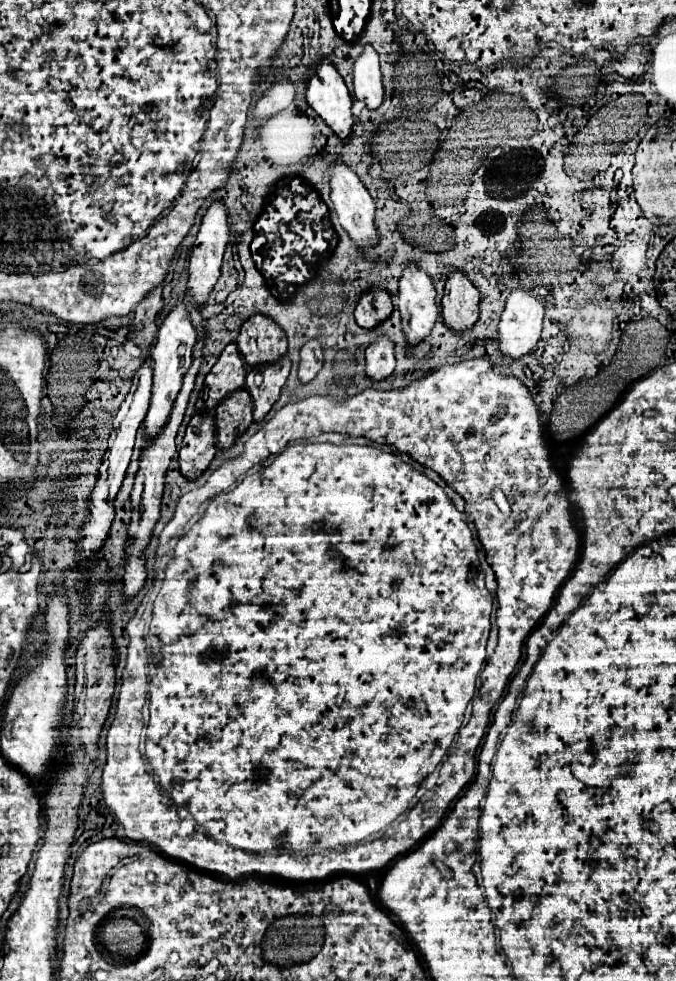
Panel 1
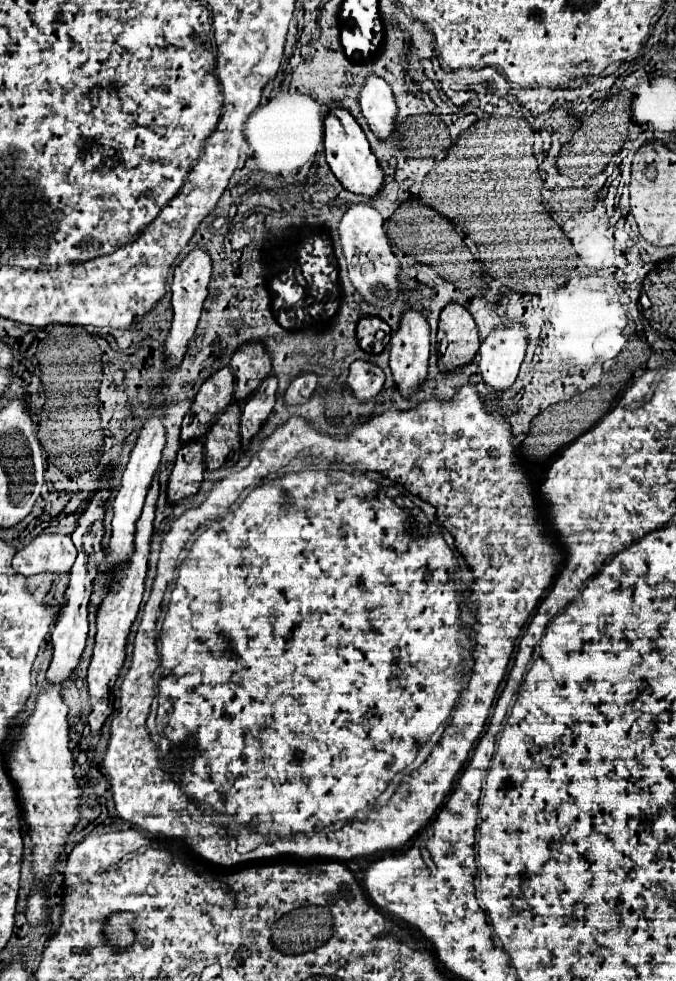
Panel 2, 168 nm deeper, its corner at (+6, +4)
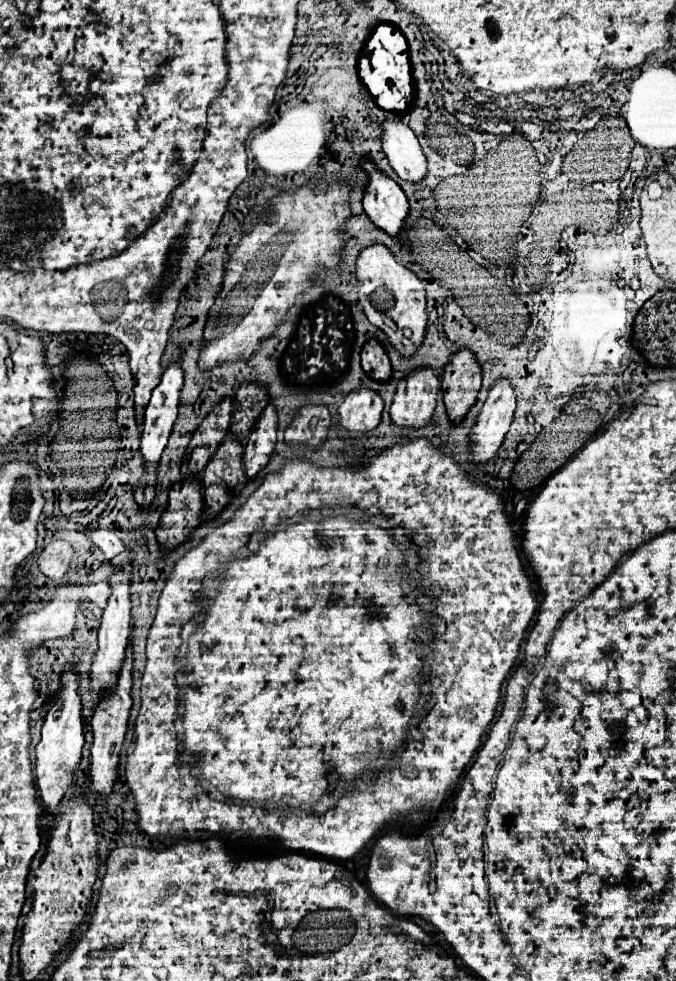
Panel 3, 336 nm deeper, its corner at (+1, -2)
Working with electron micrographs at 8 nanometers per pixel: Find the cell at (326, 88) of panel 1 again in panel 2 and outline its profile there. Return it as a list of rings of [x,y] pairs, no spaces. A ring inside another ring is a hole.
[[[335,105],[325,113],[325,153],[331,171],[343,183],[343,187],[363,195],[375,195],[379,191],[383,183],[383,171],[369,149],[369,141],[365,133],[361,131],[353,115],[341,105]]]

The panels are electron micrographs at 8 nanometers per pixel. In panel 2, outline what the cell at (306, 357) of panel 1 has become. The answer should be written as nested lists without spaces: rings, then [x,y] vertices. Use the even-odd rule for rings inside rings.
[[[305,371],[303,375],[297,375],[289,383],[283,399],[289,405],[299,405],[299,403],[305,403],[315,389],[317,389],[317,375],[311,373],[311,371]]]

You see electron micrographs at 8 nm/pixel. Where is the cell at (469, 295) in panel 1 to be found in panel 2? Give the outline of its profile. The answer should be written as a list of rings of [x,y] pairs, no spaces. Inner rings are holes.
[[[457,301],[447,303],[439,315],[437,349],[441,371],[451,371],[469,363],[479,349],[479,335],[473,315]]]

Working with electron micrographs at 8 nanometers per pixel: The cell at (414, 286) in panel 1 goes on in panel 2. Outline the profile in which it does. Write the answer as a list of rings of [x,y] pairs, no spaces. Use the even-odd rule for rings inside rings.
[[[415,307],[405,309],[399,321],[399,329],[391,335],[391,361],[389,367],[393,371],[393,379],[399,387],[399,391],[407,397],[411,395],[427,375],[427,361],[429,361],[429,323],[423,313],[419,313]]]

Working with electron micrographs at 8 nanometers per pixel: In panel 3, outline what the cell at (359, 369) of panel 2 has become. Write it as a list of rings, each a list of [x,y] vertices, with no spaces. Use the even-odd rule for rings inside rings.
[[[360,387],[348,393],[338,407],[338,427],[350,433],[368,433],[380,423],[382,409],[382,397],[370,389]]]

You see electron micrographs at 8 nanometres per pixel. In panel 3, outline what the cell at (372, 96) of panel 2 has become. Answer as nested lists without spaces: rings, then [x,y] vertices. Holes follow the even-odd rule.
[[[388,113],[382,137],[384,153],[398,173],[400,179],[410,183],[420,183],[428,173],[428,161],[414,133],[410,133],[408,125],[400,115]]]

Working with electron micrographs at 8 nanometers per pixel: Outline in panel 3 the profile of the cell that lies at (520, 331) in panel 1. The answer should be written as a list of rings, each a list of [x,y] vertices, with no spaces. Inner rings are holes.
[[[500,379],[488,393],[482,411],[470,431],[470,461],[484,465],[496,457],[514,417],[516,397],[510,381]]]

